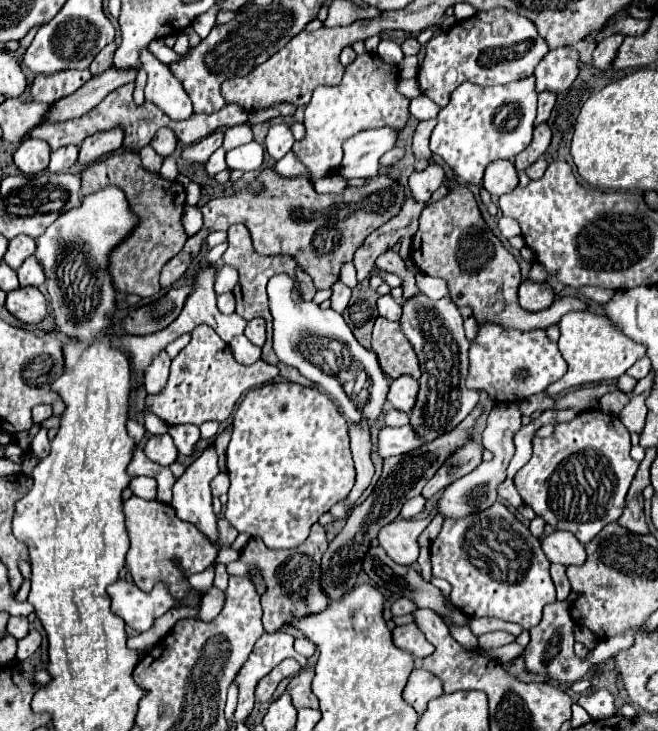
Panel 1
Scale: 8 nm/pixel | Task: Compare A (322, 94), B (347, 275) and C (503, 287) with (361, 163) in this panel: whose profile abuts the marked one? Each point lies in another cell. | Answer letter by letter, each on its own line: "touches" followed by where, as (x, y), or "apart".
A: touches (361, 131)
B: apart
C: apart

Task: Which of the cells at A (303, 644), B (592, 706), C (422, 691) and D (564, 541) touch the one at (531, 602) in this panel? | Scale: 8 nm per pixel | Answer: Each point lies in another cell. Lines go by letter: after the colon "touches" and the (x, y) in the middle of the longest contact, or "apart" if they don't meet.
A: apart
B: apart
C: apart
D: touches (543, 552)

